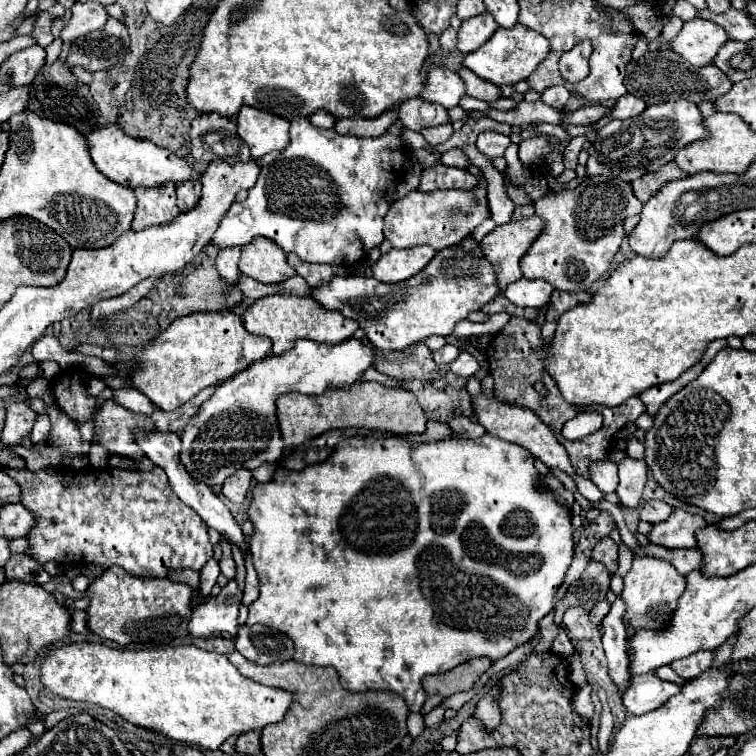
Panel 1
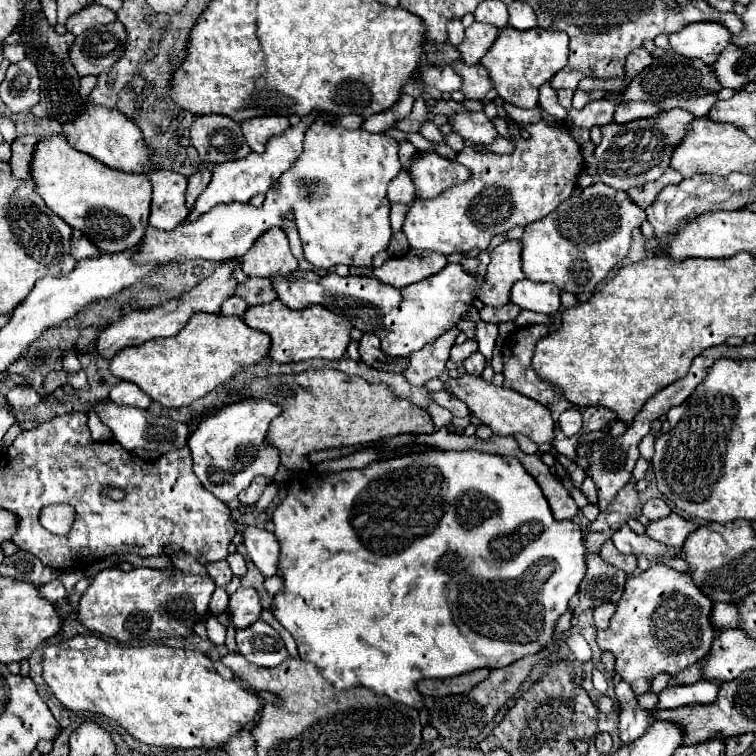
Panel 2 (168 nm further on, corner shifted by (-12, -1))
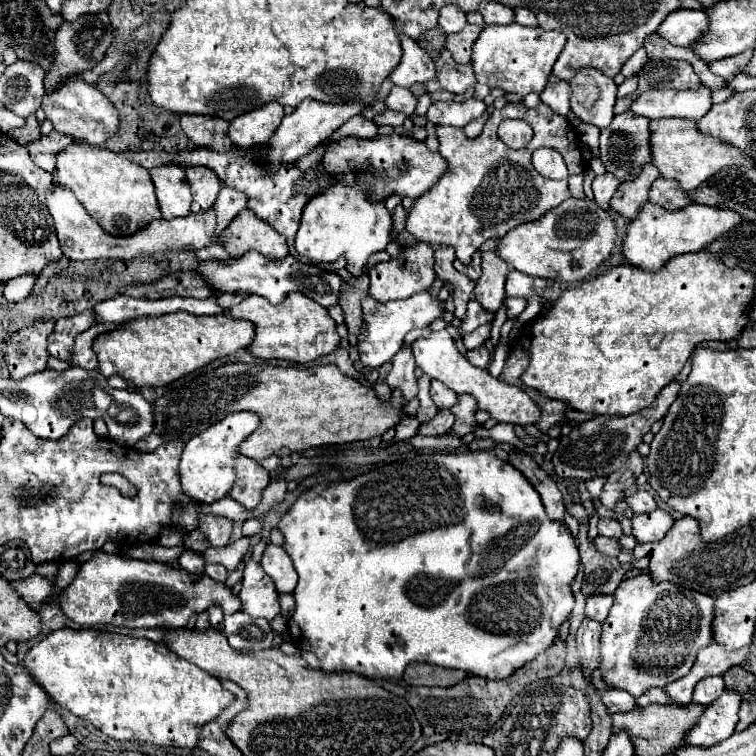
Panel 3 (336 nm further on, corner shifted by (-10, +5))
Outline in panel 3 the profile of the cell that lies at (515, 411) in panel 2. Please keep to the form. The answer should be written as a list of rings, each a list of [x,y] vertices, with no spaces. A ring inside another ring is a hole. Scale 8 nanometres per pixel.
[[[446,330],[432,332],[426,338],[418,338],[412,344],[412,348],[414,348],[416,364],[422,368],[424,374],[428,374],[432,380],[440,380],[444,386],[448,386],[456,394],[470,394],[478,402],[478,410],[486,410],[490,418],[494,418],[496,422],[510,422],[520,426],[530,426],[538,422],[540,418],[538,404],[524,390],[494,378],[486,368],[472,366],[462,354],[458,354],[452,336]]]

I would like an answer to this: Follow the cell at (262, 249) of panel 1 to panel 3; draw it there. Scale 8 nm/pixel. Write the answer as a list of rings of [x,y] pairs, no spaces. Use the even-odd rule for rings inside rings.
[[[242,210],[230,222],[226,232],[230,232],[230,240],[226,240],[224,246],[234,258],[242,258],[250,250],[256,250],[270,260],[282,260],[288,256],[286,238],[252,210]]]

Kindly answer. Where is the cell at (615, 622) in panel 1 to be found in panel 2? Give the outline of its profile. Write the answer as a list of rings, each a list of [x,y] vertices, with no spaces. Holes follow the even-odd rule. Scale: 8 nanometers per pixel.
[[[618,682],[614,686],[616,698],[620,702],[620,722],[618,722],[618,732],[620,732],[620,746],[626,746],[626,742],[634,742],[648,730],[648,714],[646,710],[640,708],[636,696],[632,694],[630,686],[626,682]]]

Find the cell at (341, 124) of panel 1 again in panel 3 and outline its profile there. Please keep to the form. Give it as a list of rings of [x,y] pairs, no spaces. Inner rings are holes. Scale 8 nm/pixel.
[[[394,86],[390,90],[390,94],[384,98],[384,104],[386,104],[388,110],[400,110],[408,116],[414,112],[416,102],[418,100],[412,96],[412,92],[408,88],[398,88],[398,86]]]

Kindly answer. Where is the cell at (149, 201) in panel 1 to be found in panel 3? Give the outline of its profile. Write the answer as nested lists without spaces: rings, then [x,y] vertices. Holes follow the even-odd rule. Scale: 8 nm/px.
[[[168,164],[152,168],[150,176],[156,186],[156,198],[162,218],[170,220],[174,216],[186,216],[186,212],[190,210],[192,194],[190,186],[186,184],[184,170],[176,164]]]

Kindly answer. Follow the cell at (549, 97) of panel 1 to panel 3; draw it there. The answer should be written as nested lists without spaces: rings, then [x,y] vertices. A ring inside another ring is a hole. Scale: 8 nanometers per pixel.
[[[560,80],[556,84],[546,84],[544,92],[540,94],[540,100],[548,104],[554,112],[566,116],[570,112],[570,84],[566,80]]]

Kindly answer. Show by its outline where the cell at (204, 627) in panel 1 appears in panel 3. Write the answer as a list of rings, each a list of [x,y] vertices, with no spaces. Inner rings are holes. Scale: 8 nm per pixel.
[[[246,562],[238,598],[242,602],[242,612],[254,618],[262,616],[266,620],[272,620],[276,614],[280,614],[278,592],[274,588],[274,582],[270,580],[270,576],[266,576],[266,572],[262,572],[258,562]]]

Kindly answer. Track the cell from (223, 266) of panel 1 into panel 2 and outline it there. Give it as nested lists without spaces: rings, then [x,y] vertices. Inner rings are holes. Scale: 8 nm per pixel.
[[[224,262],[220,264],[214,274],[210,274],[208,278],[204,278],[204,282],[196,284],[196,288],[184,292],[180,298],[172,300],[172,302],[164,302],[160,306],[152,306],[152,310],[132,310],[128,312],[124,318],[120,318],[120,322],[114,322],[110,326],[106,326],[98,340],[96,340],[96,352],[110,360],[118,350],[126,348],[126,346],[136,346],[136,344],[144,344],[146,340],[152,340],[152,338],[168,338],[168,336],[174,336],[178,334],[184,324],[188,322],[188,318],[196,312],[218,312],[220,310],[220,304],[230,298],[236,290],[236,280],[232,276],[232,270],[234,270],[236,262]]]

